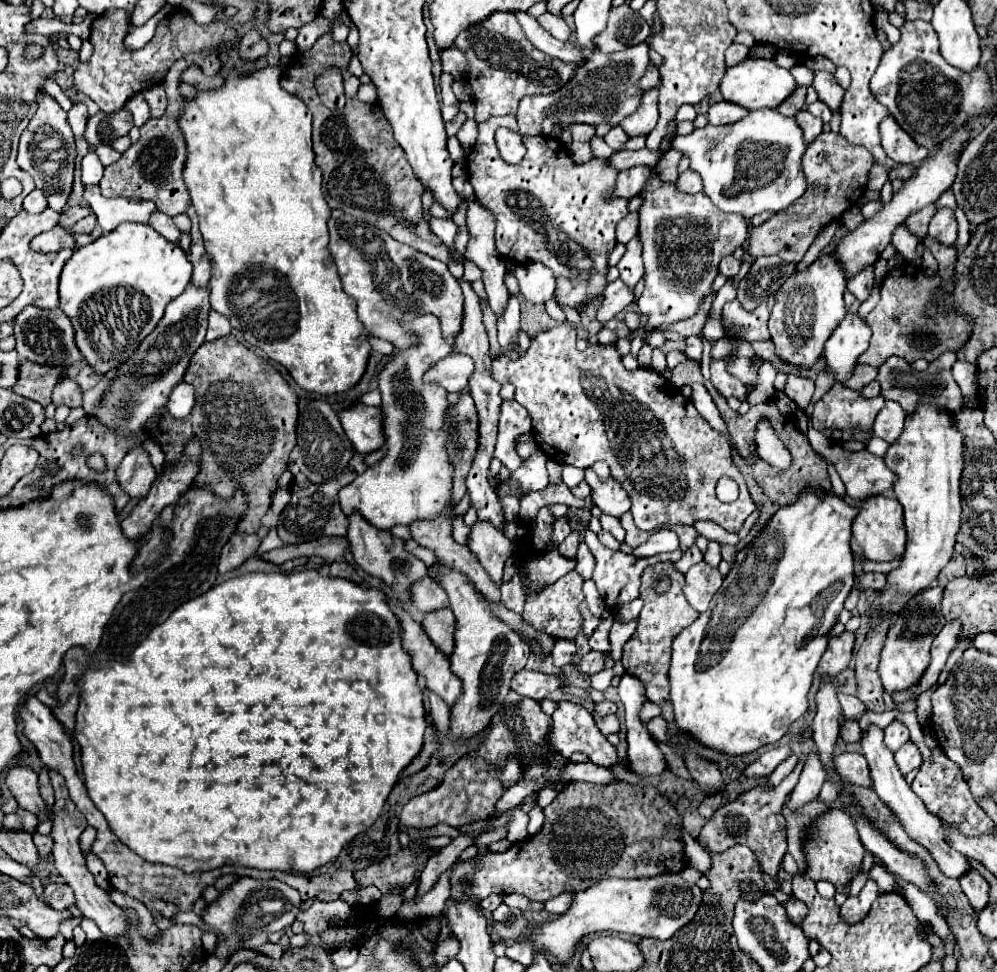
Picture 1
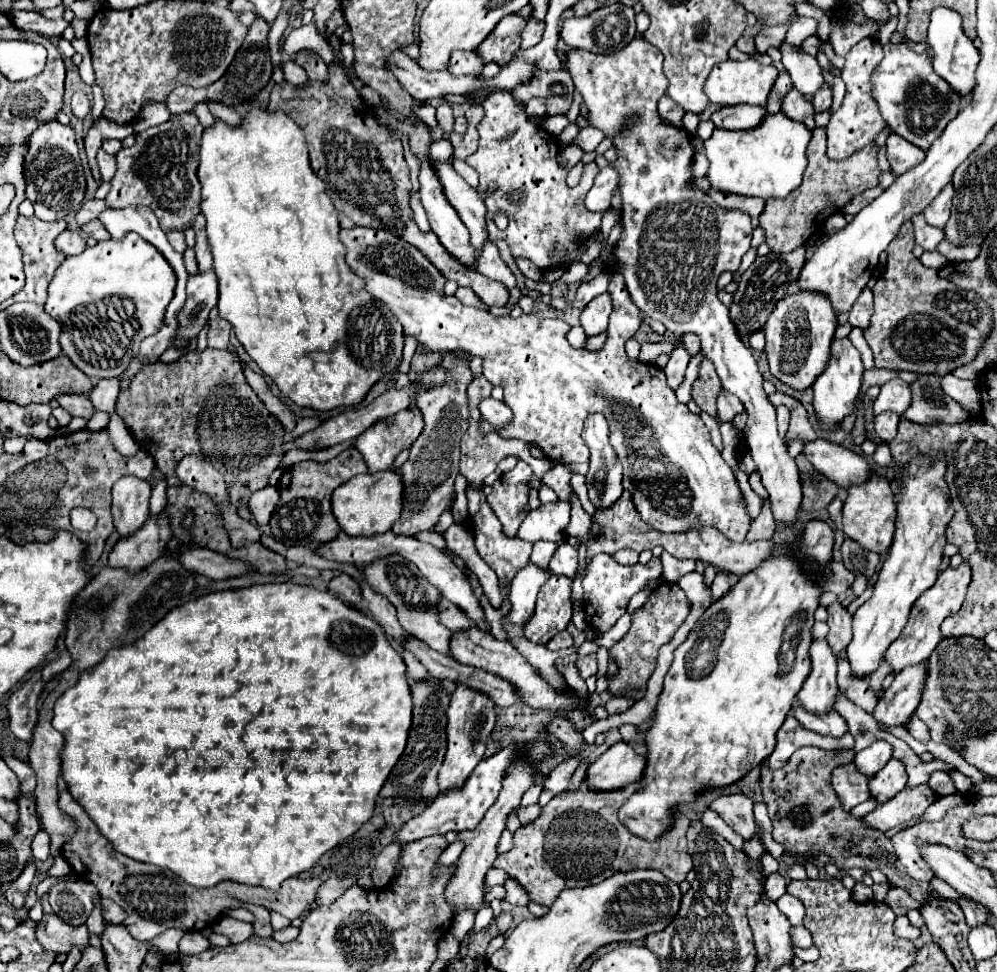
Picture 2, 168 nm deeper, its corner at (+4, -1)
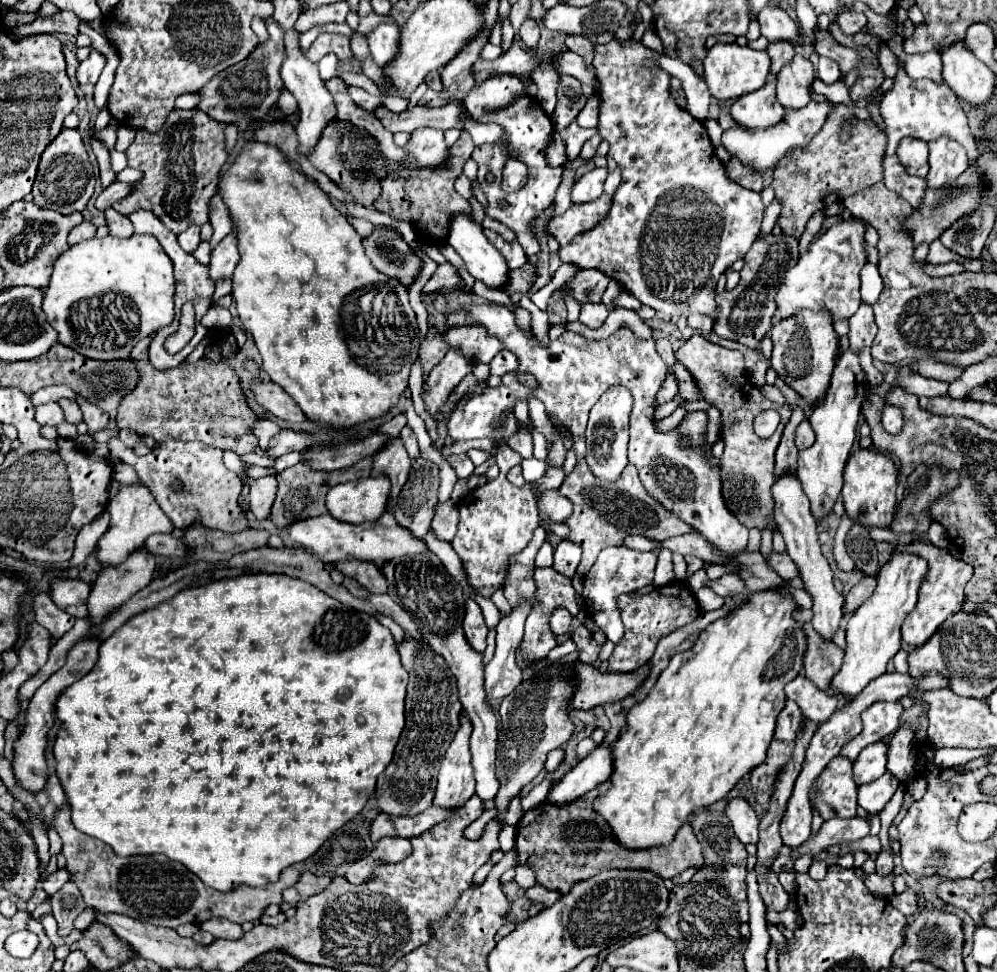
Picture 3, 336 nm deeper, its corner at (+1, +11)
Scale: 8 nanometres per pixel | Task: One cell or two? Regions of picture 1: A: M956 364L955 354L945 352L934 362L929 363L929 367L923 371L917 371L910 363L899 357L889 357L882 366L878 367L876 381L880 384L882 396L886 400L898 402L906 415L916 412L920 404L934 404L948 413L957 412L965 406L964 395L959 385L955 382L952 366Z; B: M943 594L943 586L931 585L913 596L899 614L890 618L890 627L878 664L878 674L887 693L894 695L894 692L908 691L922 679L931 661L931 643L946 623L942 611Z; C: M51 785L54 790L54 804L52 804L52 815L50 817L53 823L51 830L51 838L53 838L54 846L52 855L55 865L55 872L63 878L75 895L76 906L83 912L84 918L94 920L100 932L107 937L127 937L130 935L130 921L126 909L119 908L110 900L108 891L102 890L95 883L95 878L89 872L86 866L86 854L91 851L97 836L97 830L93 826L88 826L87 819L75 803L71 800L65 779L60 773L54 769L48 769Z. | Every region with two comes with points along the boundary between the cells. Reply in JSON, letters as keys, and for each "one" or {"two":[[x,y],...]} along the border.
{"A":"one","B":"one","C":{"two":[[87,824],[78,837],[78,844],[84,857]]}}

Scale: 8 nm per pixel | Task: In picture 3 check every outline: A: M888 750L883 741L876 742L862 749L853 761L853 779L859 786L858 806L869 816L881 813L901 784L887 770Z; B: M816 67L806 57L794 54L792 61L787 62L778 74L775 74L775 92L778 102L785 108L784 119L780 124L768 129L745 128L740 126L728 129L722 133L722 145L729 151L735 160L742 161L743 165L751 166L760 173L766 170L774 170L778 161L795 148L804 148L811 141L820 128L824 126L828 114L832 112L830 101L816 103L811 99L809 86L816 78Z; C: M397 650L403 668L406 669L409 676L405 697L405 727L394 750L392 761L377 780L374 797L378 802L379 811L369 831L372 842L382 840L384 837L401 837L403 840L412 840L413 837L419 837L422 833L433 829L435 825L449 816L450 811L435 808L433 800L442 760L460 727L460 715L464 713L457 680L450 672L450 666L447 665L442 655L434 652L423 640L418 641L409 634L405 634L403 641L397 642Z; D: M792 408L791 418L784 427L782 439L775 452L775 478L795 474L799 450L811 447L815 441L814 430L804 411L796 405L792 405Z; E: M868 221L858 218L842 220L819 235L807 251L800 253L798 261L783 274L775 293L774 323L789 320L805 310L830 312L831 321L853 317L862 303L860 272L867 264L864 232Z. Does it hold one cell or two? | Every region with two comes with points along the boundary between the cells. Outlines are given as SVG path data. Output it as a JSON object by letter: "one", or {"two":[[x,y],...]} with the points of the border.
{"A":{"two":[[887,772],[871,782],[858,785]]},"B":{"two":[[812,101],[810,100],[797,109],[785,109]]},"C":{"two":[[432,805],[424,812],[414,816],[395,816],[381,811],[378,812]]},"D":{"two":[[805,418],[796,427],[793,435],[795,446],[799,449]]},"E":"one"}

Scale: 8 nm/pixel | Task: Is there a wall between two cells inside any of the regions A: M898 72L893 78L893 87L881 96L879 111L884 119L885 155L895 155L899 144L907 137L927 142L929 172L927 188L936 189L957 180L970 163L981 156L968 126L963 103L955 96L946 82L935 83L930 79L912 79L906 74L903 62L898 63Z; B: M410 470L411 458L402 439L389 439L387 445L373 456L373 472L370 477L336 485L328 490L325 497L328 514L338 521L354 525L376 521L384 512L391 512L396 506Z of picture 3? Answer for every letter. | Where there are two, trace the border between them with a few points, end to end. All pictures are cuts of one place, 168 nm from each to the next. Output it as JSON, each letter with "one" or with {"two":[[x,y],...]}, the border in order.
{"A":{"two":[[927,142],[941,134],[947,134],[964,149],[970,162]]},"B":{"two":[[371,476],[383,475],[390,483],[389,492],[386,496],[387,511]]}}

